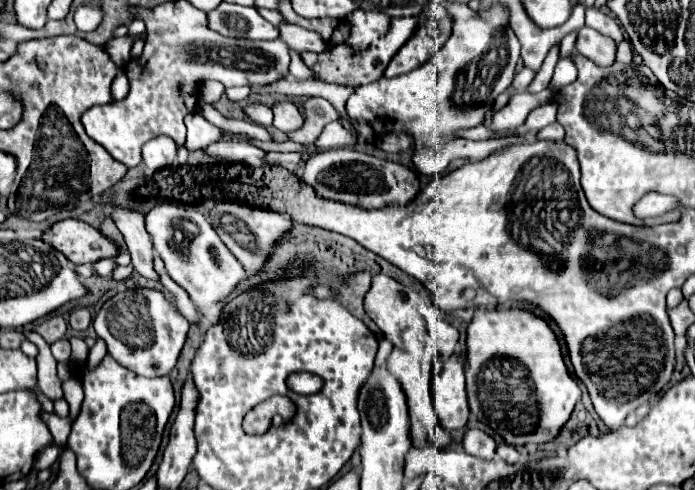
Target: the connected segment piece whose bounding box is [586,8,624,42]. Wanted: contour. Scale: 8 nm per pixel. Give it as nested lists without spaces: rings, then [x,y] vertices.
[[[588,8],[586,10],[586,26],[598,30],[600,34],[604,34],[608,38],[612,38],[614,42],[620,42],[624,38],[618,20],[612,18],[610,14],[602,12],[602,10],[596,10],[596,8]]]

